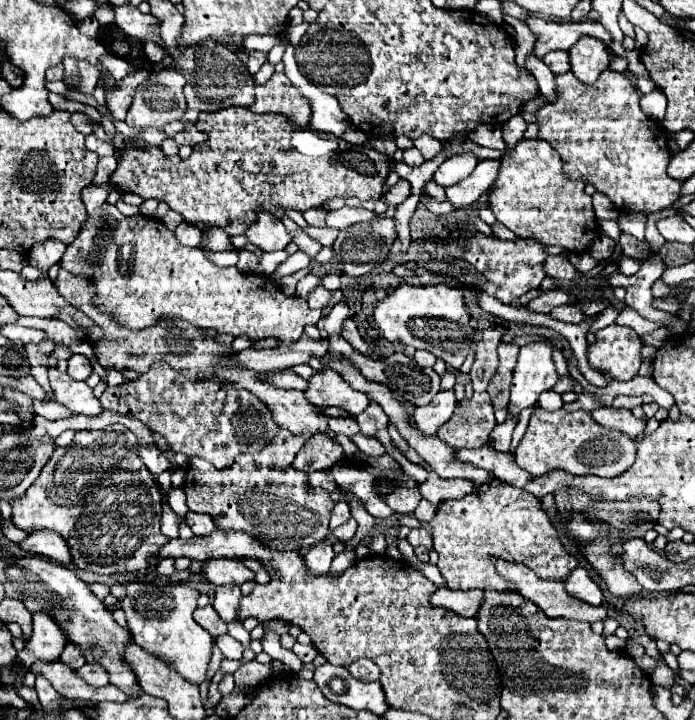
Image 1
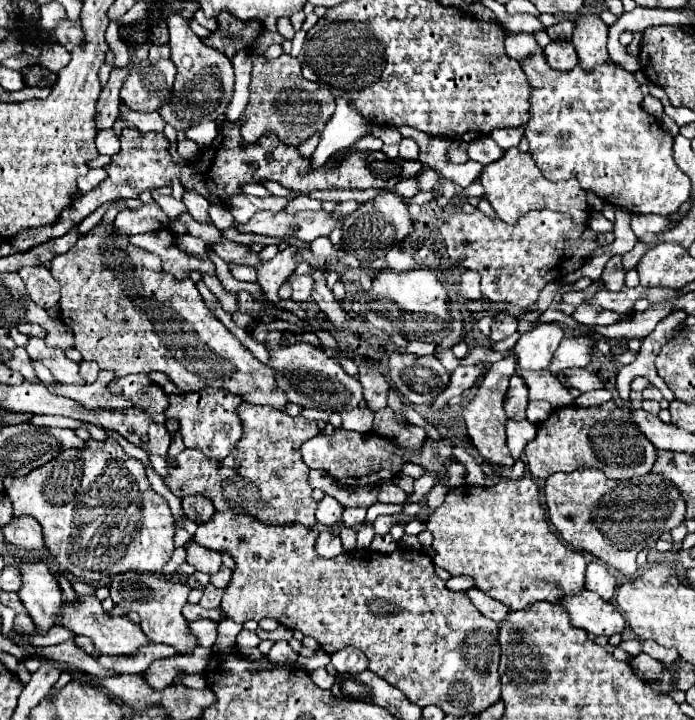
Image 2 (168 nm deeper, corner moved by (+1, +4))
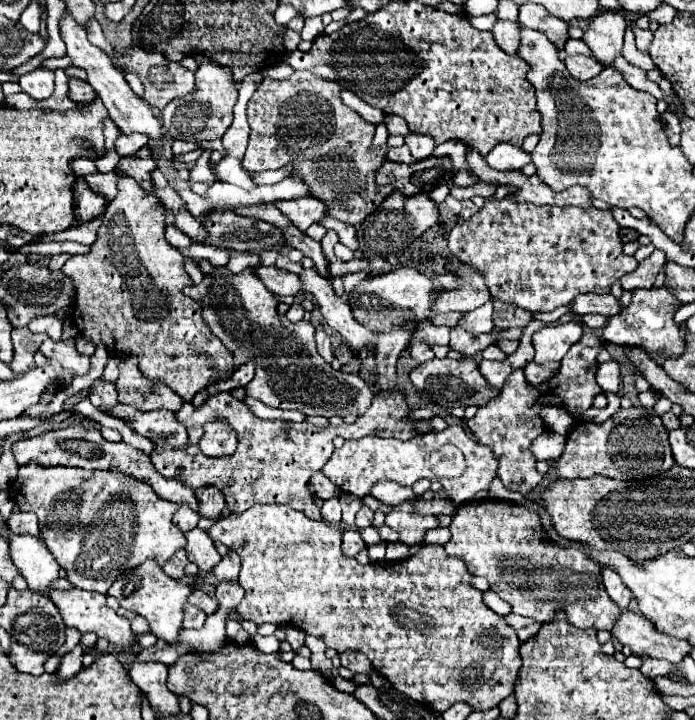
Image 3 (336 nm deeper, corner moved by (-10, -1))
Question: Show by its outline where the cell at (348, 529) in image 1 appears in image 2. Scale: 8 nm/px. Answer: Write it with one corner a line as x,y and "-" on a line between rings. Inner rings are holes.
344,508
344,514
342,514
344,526
360,528
364,524
364,518
366,518
366,508

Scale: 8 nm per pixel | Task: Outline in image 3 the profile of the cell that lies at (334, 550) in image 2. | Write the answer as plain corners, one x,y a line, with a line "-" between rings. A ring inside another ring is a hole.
347,529
347,531
343,533
343,543
341,543
341,551
343,551
343,555
347,555
347,557
355,557
355,555
359,553
359,549
363,549
363,547
365,547
365,543
363,543
359,531

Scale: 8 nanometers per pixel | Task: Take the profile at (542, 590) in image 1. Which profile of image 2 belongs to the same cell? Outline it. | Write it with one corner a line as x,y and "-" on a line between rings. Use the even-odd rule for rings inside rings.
584,590
572,598
564,598
562,606
568,610
572,624
582,626
588,634
610,638
614,634
622,634
626,628
620,610
590,590

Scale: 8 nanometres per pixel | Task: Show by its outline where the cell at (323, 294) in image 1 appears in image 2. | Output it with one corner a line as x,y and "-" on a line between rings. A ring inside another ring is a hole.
292,274
288,278
290,286
292,286
292,300
294,302
304,302
304,300
310,300
310,294
312,294
312,286
314,286
314,280
310,276
298,276
298,274

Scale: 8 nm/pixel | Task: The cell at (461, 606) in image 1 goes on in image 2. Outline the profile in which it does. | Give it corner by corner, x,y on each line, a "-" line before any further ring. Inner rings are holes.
478,588
468,590
468,596
470,596
470,600
474,602
474,606
480,610
480,614
484,614
486,618
492,618
492,620
496,620
496,622
502,622
502,620
506,618
506,614
510,612
508,606
504,606
504,604
492,600
488,594
484,594
484,592
478,590

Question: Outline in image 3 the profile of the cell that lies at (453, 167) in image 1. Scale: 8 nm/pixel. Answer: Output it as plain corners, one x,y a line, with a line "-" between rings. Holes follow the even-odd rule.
499,143
495,145
489,155
485,157
485,161
499,171
513,171
513,169
523,169
531,157
529,153
525,153
521,147
515,147
511,143

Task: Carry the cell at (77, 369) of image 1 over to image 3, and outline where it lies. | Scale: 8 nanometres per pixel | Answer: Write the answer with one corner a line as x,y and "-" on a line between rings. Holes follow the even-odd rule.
97,379
97,381
89,387
89,401
91,401
97,409
115,407
115,405
117,405
117,389
115,389
115,383
107,383
105,379

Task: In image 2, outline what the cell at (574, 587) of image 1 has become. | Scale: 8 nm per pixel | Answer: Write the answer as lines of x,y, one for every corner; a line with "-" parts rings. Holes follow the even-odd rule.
590,562
586,568
586,590
600,594
604,600
610,600
616,588
616,578
604,564

